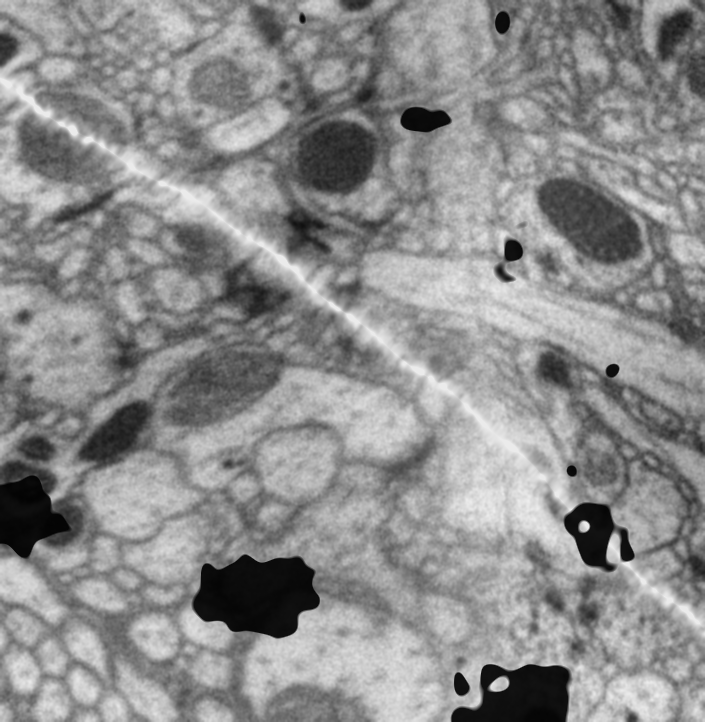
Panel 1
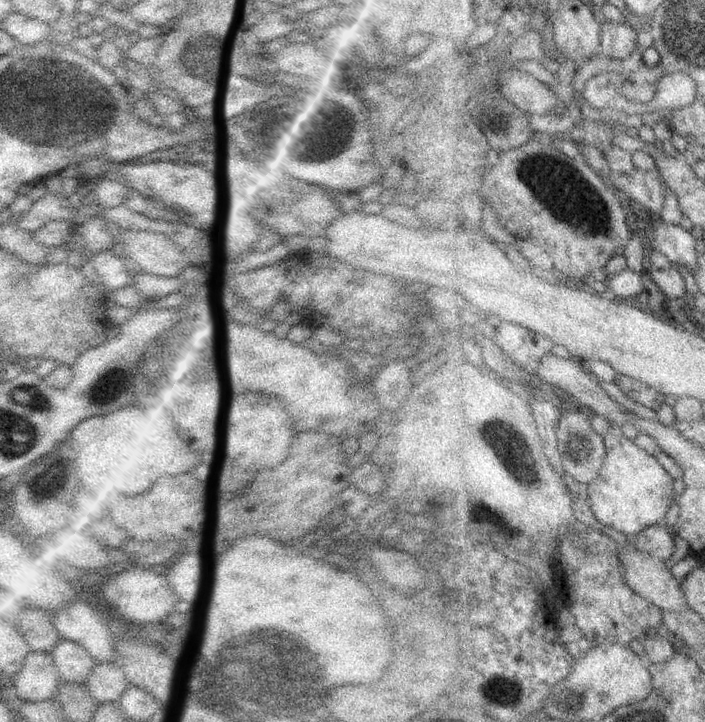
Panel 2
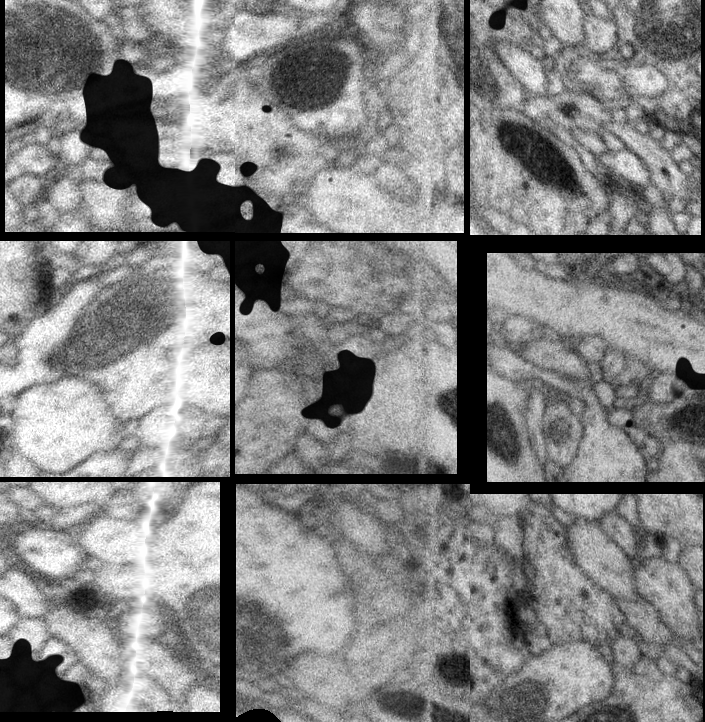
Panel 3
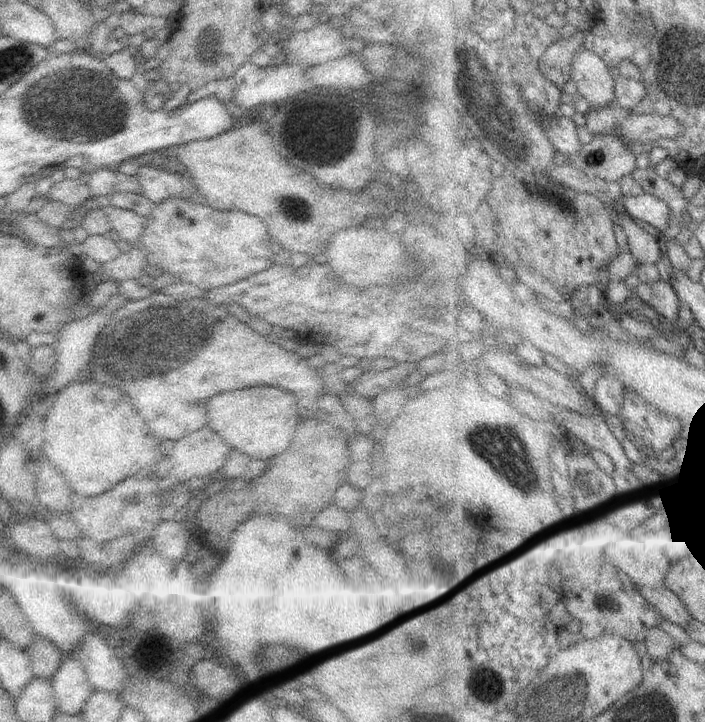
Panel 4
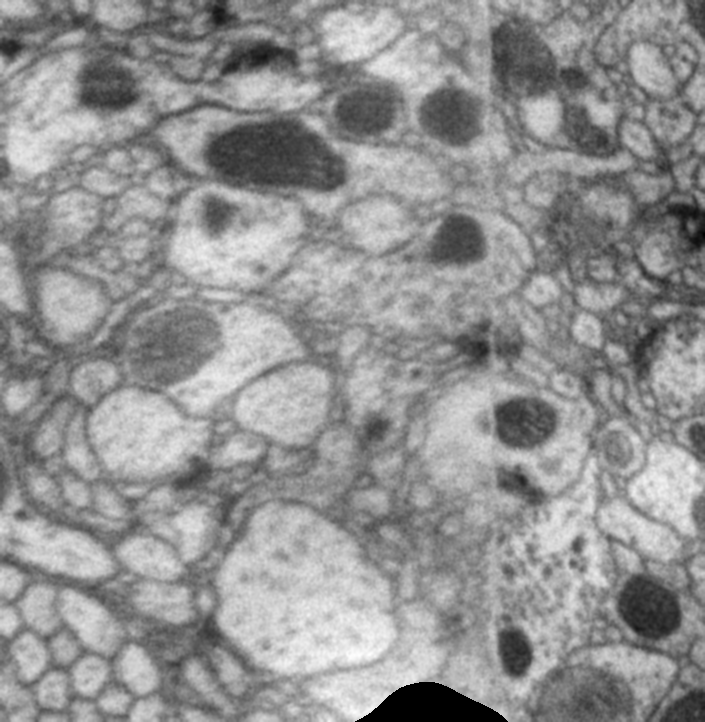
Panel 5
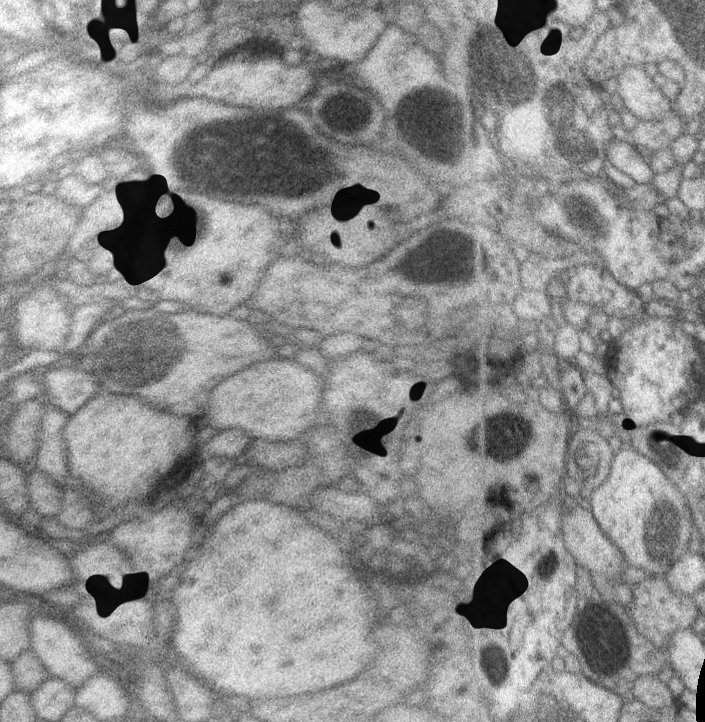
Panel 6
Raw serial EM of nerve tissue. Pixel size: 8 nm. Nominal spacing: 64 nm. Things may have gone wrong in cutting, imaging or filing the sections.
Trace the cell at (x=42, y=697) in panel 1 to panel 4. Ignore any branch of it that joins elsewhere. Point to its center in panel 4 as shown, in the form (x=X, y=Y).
(x=37, y=706)

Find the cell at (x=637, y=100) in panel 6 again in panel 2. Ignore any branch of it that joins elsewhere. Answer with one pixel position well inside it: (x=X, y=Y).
(x=576, y=33)

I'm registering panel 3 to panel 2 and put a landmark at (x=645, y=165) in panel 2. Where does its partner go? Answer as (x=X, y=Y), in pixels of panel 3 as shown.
(x=620, y=146)

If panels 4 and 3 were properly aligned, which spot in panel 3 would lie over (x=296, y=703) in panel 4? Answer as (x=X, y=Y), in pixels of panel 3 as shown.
(x=266, y=700)

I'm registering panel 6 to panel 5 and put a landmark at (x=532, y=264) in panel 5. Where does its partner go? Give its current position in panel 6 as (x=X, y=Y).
(x=516, y=276)

